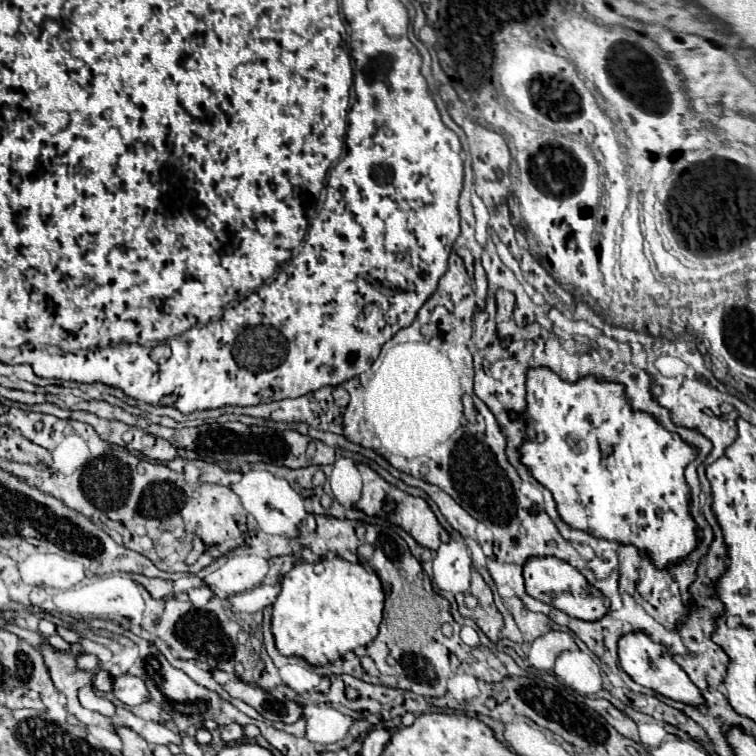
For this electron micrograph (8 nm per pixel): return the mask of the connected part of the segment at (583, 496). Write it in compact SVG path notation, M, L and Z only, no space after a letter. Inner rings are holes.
M529 368L525 402L527 408L523 412L509 412L511 420L525 422L525 440L517 450L519 460L553 494L559 516L571 528L585 530L609 542L635 546L659 570L683 562L697 548L699 536L691 516L691 488L683 474L685 466L695 460L697 446L685 442L679 434L667 432L655 416L633 410L625 398L625 386L619 382L599 380L595 376L567 382L551 368ZM541 434L545 438L543 442L539 440Z

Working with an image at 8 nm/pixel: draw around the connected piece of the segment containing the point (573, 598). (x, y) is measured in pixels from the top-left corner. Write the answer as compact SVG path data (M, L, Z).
M555 556L527 558L523 564L523 580L525 580L525 590L529 596L567 612L569 616L575 616L581 620L597 620L607 612L601 592L597 588L591 588L585 576L561 558L555 558Z

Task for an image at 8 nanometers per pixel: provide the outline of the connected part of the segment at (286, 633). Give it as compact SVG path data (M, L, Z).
M339 556L323 558L325 572L315 574L313 564L299 562L281 578L281 592L273 604L273 620L271 630L275 636L277 650L283 656L299 656L305 658L313 666L321 666L341 658L345 652L355 650L357 646L367 646L379 632L379 624L383 618L383 586L379 576L365 568L361 562L351 564Z

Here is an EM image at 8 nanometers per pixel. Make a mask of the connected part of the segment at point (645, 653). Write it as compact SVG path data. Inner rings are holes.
M629 632L619 638L619 666L641 686L651 688L671 700L701 706L701 692L689 676L681 670L681 666L673 660L673 656L667 652L667 648L655 640L651 640L649 634L645 632Z

